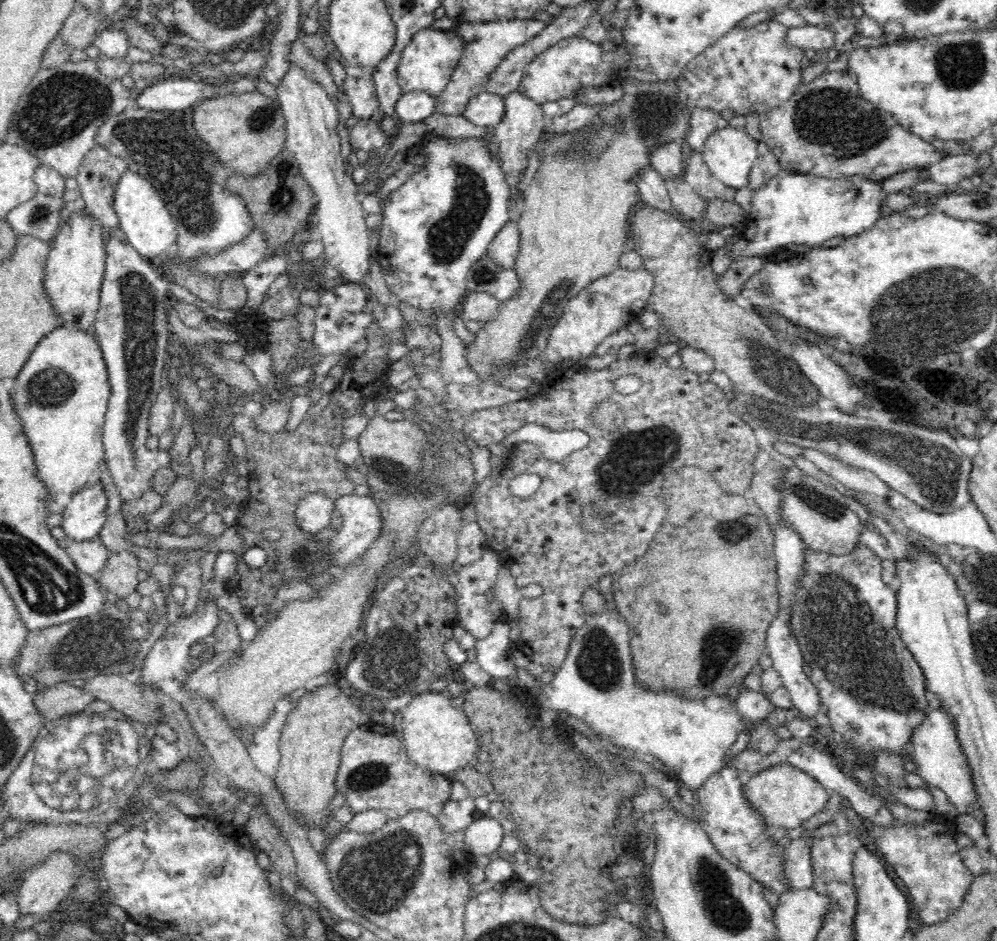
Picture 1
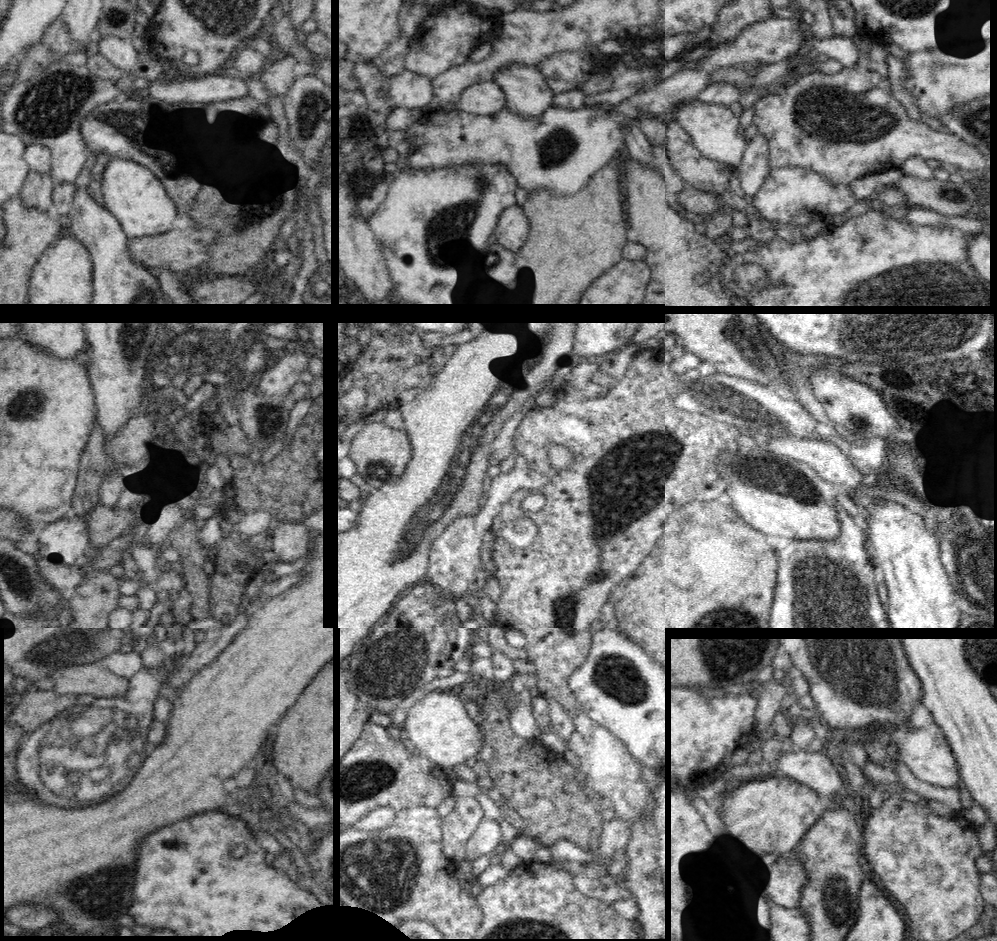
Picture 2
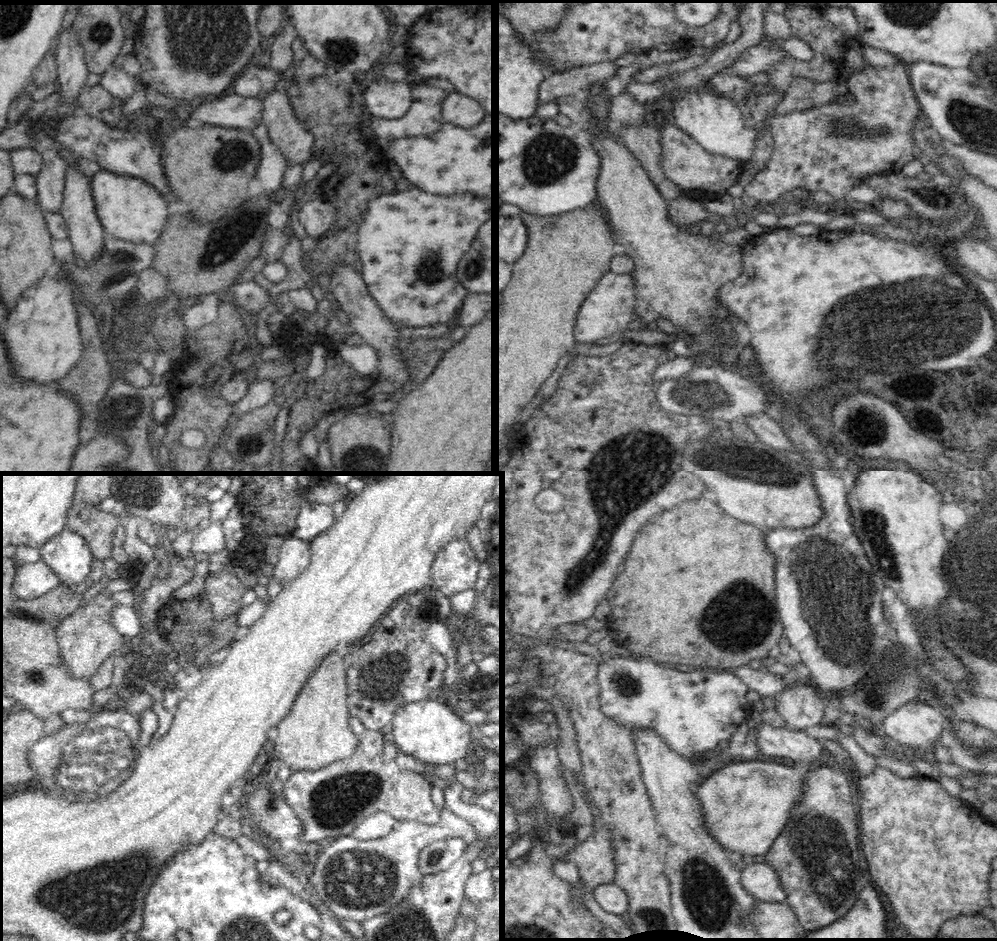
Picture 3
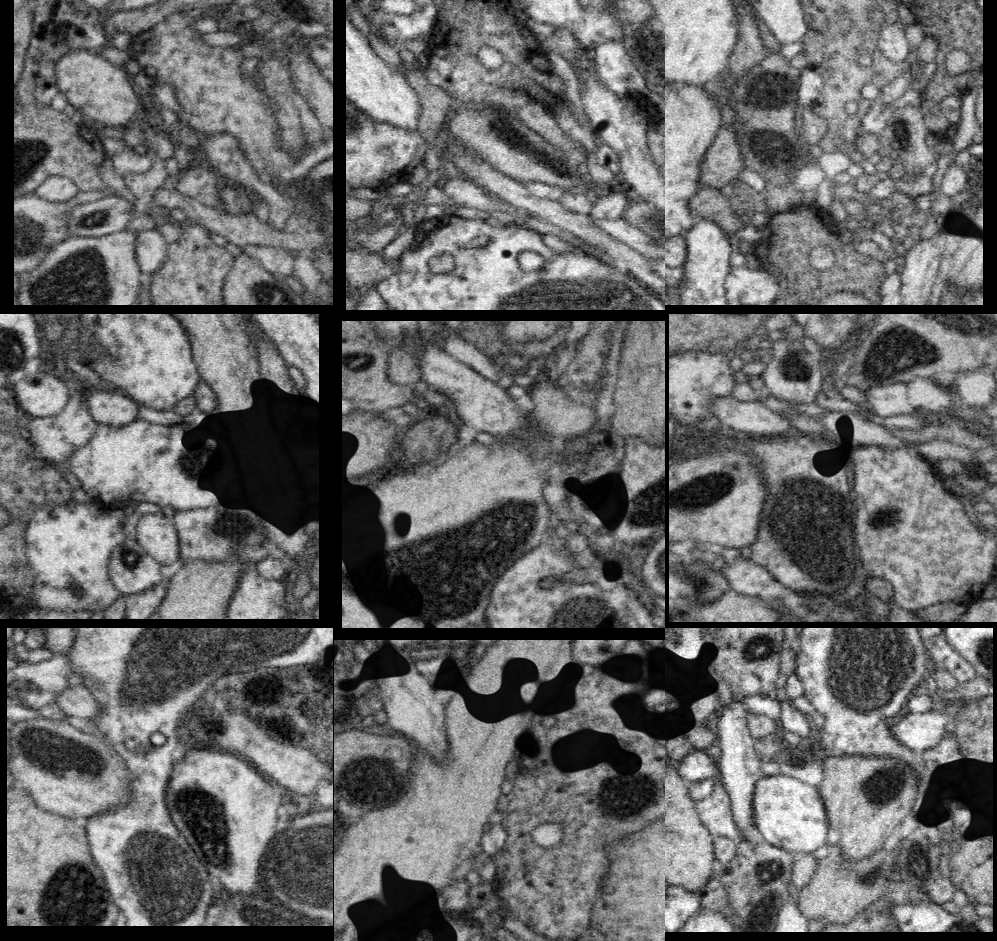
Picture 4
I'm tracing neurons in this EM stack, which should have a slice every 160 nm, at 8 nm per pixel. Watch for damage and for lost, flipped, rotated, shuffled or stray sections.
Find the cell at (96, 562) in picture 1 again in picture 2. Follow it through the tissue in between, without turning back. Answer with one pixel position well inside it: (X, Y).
(63, 578)

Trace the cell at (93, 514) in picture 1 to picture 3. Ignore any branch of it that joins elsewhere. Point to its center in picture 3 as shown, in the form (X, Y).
(68, 556)

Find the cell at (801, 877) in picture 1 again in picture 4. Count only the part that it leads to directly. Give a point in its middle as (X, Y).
(747, 578)

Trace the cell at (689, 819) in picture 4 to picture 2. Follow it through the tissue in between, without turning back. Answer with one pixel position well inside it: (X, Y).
(30, 231)

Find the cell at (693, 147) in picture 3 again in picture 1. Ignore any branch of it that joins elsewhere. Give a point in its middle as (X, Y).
(697, 174)

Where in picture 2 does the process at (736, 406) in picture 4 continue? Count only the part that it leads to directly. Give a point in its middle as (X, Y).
(813, 769)

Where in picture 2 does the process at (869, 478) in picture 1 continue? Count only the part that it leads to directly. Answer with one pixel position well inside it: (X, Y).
(828, 461)

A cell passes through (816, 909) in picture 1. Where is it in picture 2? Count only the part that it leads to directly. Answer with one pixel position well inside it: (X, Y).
(790, 929)

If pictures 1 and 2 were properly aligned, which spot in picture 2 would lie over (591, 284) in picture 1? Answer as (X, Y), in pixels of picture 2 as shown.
(597, 274)

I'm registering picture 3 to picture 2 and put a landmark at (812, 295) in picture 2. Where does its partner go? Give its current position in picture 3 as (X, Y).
(818, 305)

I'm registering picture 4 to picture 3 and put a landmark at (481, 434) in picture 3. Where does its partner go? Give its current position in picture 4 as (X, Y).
(490, 755)

